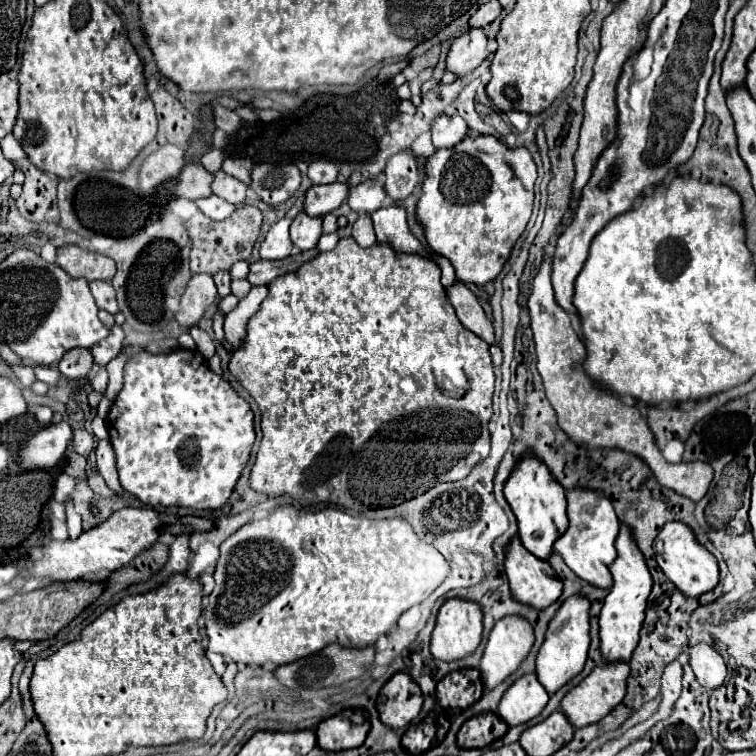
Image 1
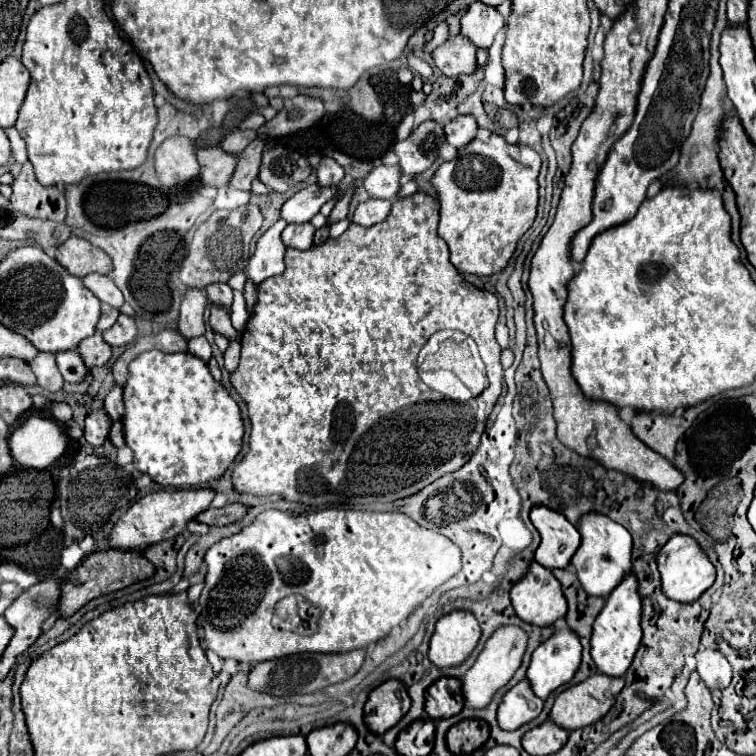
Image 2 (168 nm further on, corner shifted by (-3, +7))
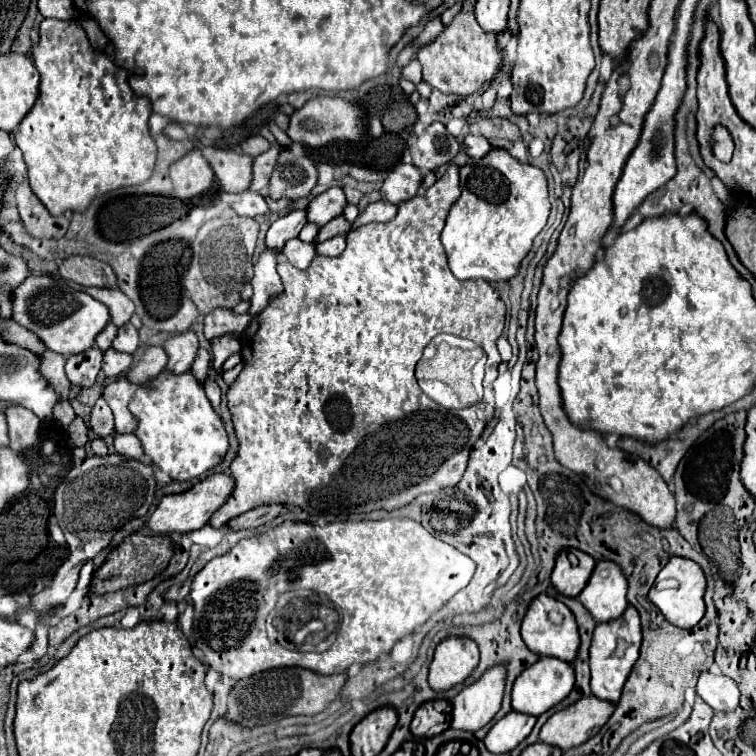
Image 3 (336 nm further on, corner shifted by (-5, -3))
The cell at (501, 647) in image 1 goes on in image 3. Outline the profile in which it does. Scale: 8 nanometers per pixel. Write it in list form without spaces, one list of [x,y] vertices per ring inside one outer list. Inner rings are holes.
[[[494,666],[490,668],[490,672],[484,672],[480,680],[466,686],[452,700],[450,728],[476,732],[482,726],[486,726],[500,710],[504,680],[506,680],[506,668]]]

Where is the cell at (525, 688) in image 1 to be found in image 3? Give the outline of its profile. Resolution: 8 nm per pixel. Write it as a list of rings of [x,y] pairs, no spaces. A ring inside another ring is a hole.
[[[508,712],[486,734],[484,744],[492,754],[504,754],[514,750],[534,728],[536,718],[520,712]]]

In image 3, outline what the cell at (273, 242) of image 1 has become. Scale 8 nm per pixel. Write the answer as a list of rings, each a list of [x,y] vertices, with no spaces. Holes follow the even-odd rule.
[[[266,250],[260,256],[258,264],[254,266],[252,288],[254,288],[254,294],[250,298],[251,309],[248,314],[254,317],[256,314],[260,314],[268,306],[268,302],[272,298],[276,298],[284,288],[280,282],[280,276],[276,272],[276,252]]]

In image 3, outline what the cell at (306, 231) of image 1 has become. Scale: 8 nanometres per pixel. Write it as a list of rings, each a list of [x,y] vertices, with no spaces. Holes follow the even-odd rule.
[[[298,238],[286,242],[286,248],[282,250],[288,258],[288,262],[300,270],[306,270],[312,262],[312,258],[316,256],[316,244],[306,244]]]

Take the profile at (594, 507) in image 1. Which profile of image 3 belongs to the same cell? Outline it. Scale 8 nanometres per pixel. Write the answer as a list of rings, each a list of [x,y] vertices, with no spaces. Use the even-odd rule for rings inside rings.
[[[598,562],[590,584],[580,592],[580,602],[592,614],[596,624],[612,622],[624,614],[628,608],[626,600],[626,578],[618,564]]]

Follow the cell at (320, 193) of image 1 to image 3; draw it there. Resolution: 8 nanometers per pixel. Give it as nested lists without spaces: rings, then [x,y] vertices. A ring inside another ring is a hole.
[[[292,210],[286,216],[280,216],[266,232],[266,246],[274,252],[280,252],[288,240],[292,240],[300,234],[304,224],[306,224],[304,210]]]

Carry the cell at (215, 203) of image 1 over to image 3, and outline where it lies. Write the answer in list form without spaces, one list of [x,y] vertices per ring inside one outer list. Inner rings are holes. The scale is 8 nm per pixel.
[[[252,190],[242,192],[240,198],[232,204],[232,208],[236,210],[236,214],[240,214],[240,216],[250,216],[250,218],[262,216],[262,214],[268,212],[268,204],[266,204],[264,196],[256,194],[256,192],[252,192]]]

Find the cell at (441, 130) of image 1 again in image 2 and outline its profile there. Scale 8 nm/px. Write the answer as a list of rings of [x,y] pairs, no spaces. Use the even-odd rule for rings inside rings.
[[[456,116],[452,118],[448,124],[444,124],[444,134],[446,134],[446,142],[450,142],[452,146],[460,148],[464,144],[468,144],[474,136],[476,136],[476,120],[474,116]]]

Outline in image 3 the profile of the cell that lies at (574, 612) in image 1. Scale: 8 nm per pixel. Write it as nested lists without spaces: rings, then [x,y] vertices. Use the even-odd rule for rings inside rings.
[[[540,658],[536,664],[526,668],[512,684],[512,710],[540,716],[552,706],[556,706],[560,700],[564,700],[574,688],[574,668],[568,662],[562,662],[558,658]]]

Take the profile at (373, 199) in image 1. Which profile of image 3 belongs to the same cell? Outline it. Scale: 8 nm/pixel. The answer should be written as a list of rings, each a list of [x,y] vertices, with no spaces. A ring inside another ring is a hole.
[[[398,164],[394,170],[390,170],[380,192],[388,202],[400,204],[404,200],[414,198],[420,184],[422,184],[422,172],[414,164]]]

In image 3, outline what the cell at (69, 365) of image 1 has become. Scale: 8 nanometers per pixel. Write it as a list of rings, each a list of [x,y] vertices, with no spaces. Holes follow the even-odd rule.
[[[114,348],[104,352],[104,362],[102,362],[102,370],[106,376],[116,378],[118,374],[126,372],[132,366],[132,356],[124,354],[124,352],[116,352]]]

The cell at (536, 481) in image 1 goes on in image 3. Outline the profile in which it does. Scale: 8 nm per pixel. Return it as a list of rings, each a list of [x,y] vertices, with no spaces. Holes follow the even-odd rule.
[[[578,550],[560,552],[552,572],[552,586],[560,594],[568,598],[576,598],[578,592],[582,592],[584,586],[588,584],[594,566],[596,566],[594,558],[586,556],[584,552]]]

